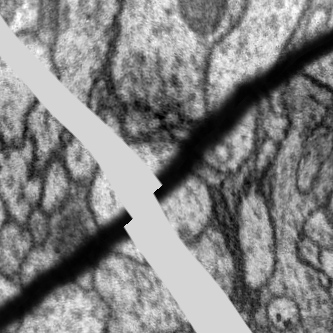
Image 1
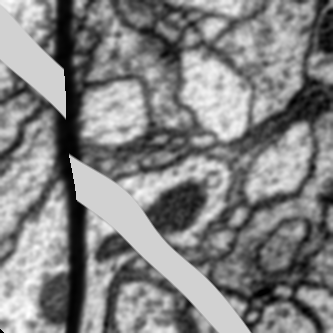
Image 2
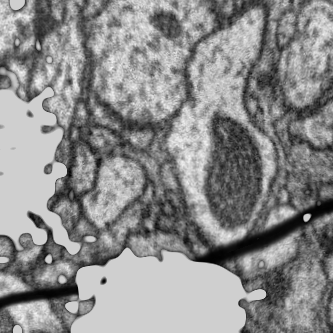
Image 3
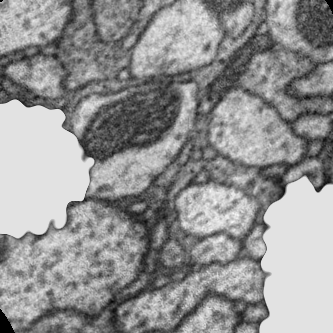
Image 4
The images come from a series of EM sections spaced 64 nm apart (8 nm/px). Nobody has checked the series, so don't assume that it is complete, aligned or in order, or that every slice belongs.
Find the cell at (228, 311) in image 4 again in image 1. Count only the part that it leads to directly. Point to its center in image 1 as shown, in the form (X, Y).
(12, 94)

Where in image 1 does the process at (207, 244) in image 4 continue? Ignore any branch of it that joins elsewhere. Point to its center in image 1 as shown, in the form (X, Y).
(80, 157)

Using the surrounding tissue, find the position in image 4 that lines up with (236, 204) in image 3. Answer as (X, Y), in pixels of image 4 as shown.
(152, 110)

